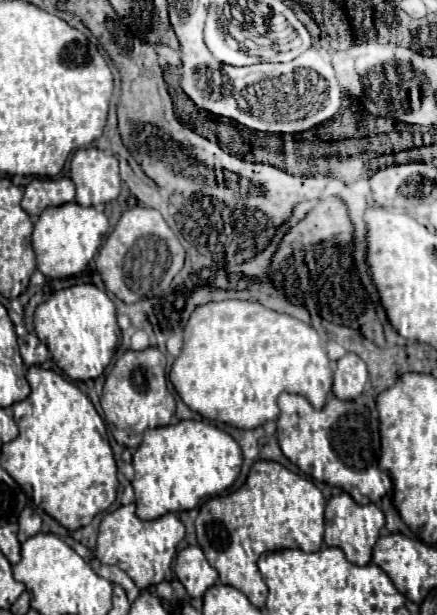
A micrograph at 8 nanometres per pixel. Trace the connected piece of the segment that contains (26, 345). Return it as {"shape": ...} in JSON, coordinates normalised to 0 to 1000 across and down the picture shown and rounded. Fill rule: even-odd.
{"shape":[[[76,540],[43,550],[43,566],[48,566],[48,582],[53,582],[57,595],[98,592],[103,585],[112,585],[108,563]]]}

